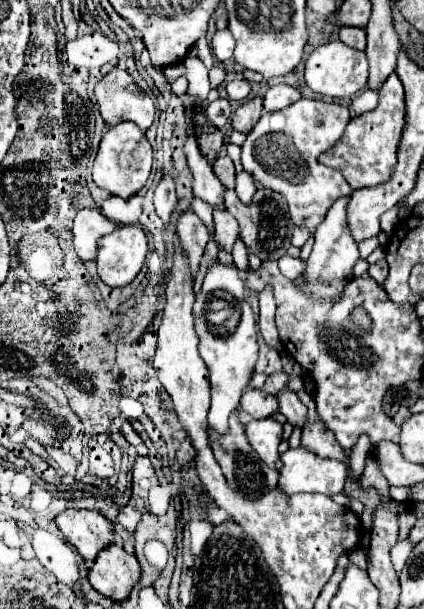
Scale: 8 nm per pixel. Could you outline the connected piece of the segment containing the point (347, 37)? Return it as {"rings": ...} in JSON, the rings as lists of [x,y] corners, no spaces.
{"rings":[[[342,26],[338,34],[340,34],[340,42],[344,42],[346,46],[352,46],[356,50],[364,50],[366,48],[366,30],[364,28]]]}

